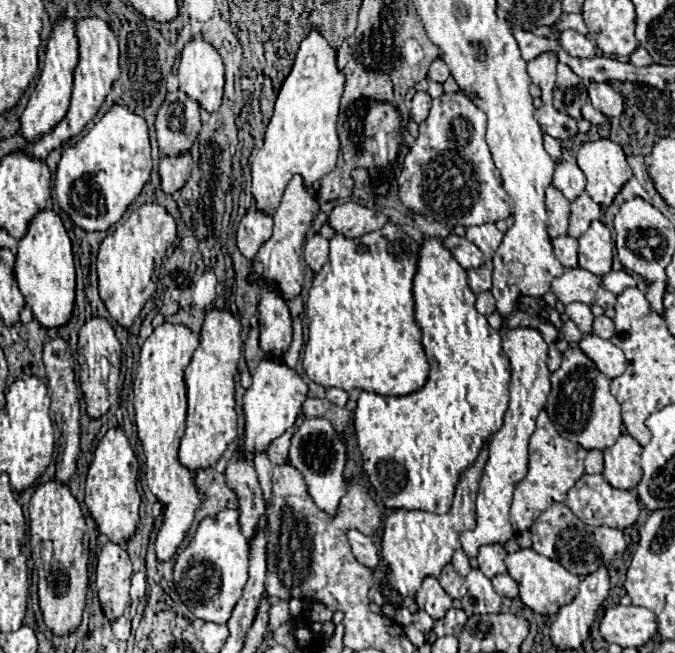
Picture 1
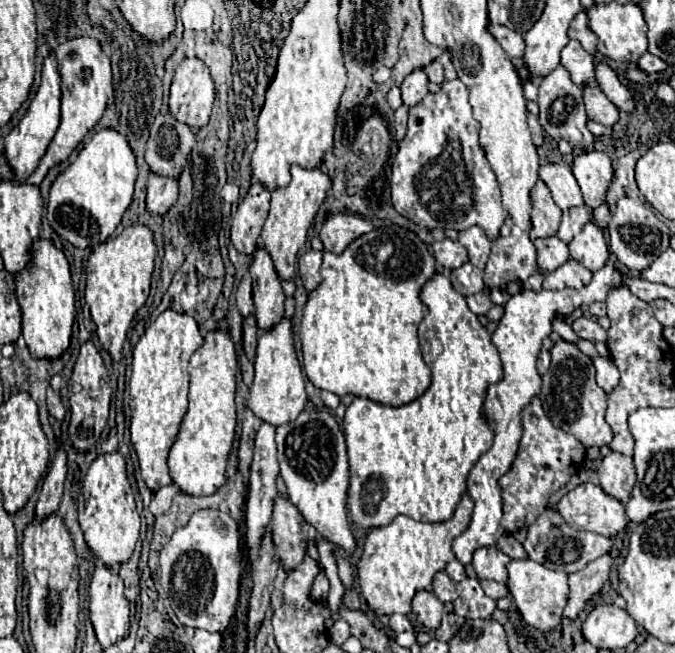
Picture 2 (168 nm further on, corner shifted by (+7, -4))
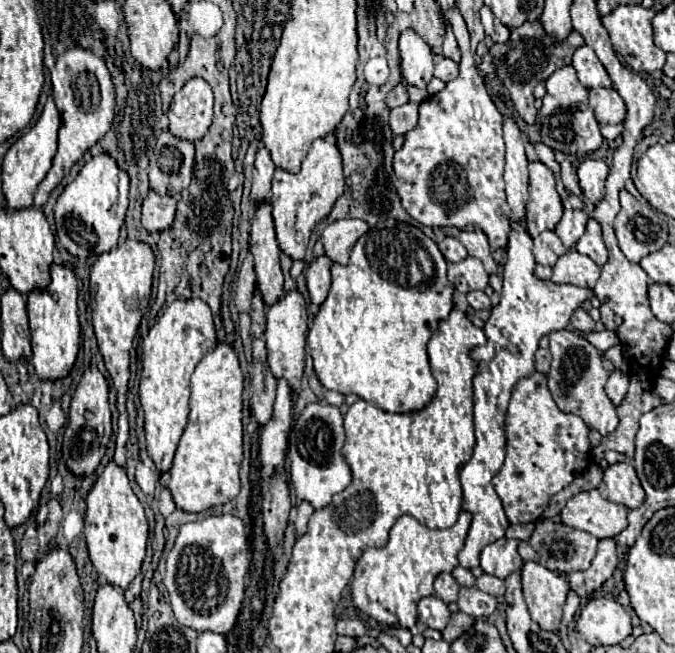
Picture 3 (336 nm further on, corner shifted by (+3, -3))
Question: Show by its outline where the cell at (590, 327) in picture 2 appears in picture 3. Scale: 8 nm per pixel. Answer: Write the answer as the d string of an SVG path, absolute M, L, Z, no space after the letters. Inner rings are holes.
M579 308L579 310L575 310L575 314L571 318L571 328L581 330L581 332L593 332L595 330L595 320L583 308Z

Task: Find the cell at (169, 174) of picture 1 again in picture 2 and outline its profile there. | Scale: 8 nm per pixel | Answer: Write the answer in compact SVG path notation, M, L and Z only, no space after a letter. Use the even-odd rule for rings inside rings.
M149 175L147 181L147 201L145 207L151 215L165 215L169 207L177 201L179 189L177 181L169 177L159 177L159 175Z

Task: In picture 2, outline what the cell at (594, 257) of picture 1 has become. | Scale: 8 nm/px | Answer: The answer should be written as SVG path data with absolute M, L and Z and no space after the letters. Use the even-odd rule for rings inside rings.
M587 223L579 235L569 243L571 259L583 263L589 271L599 271L609 259L609 247L603 239L601 229L595 223Z

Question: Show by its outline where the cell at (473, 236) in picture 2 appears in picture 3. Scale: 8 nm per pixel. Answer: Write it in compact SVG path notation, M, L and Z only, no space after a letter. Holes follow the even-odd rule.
M463 230L461 236L459 236L459 240L461 240L463 246L467 248L469 256L479 258L479 260L483 262L483 266L485 266L485 270L487 270L489 274L495 272L497 266L495 266L495 262L493 262L493 258L491 258L491 248L489 248L487 236L485 236L481 230Z

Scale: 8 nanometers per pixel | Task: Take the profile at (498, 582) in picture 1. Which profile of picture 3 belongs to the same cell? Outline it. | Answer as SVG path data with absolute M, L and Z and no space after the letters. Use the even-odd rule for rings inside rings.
M483 574L481 578L477 578L477 588L485 590L487 594L493 594L493 596L505 594L505 582L495 576L489 576L489 574Z

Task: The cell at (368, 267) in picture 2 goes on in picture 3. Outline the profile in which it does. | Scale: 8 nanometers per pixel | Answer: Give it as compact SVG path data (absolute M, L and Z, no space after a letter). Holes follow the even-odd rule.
M387 222L387 224L381 224L379 228L371 228L369 232L365 232L357 244L353 246L351 250L351 260L347 266L341 266L341 264L333 264L331 266L331 276L333 276L333 284L331 284L331 290L329 290L329 296L327 300L321 304L317 316L313 318L313 326L307 334L307 346L311 348L311 358L313 358L313 366L315 366L315 374L319 378L319 382L327 388L327 390L335 390L335 392L341 392L341 394L357 394L359 398L379 406L381 410L385 412L413 412L413 410L421 410L425 408L435 390L437 390L437 382L431 374L431 368L427 364L427 340L431 336L431 332L437 328L437 322L441 318L447 318L449 310L453 308L453 286L449 284L447 280L447 262L443 258L443 254L439 252L437 244L427 238L419 228L411 226L411 224L403 224L403 222Z

